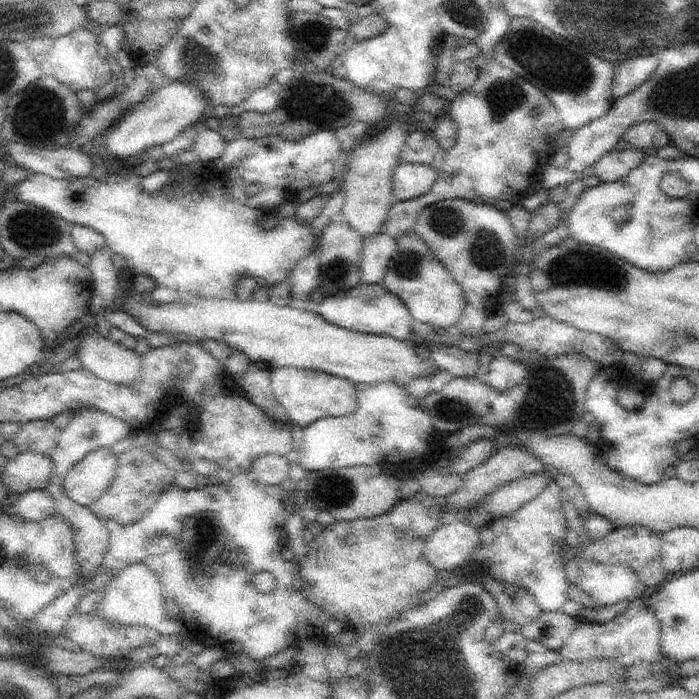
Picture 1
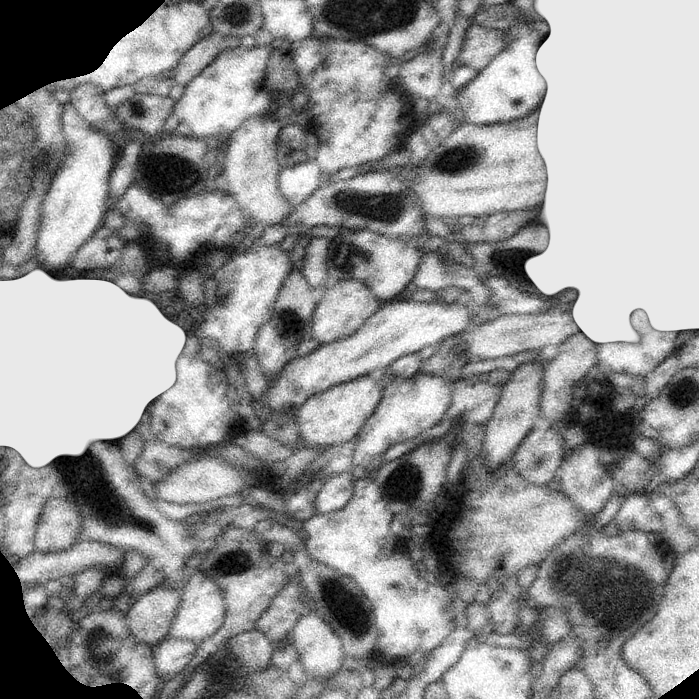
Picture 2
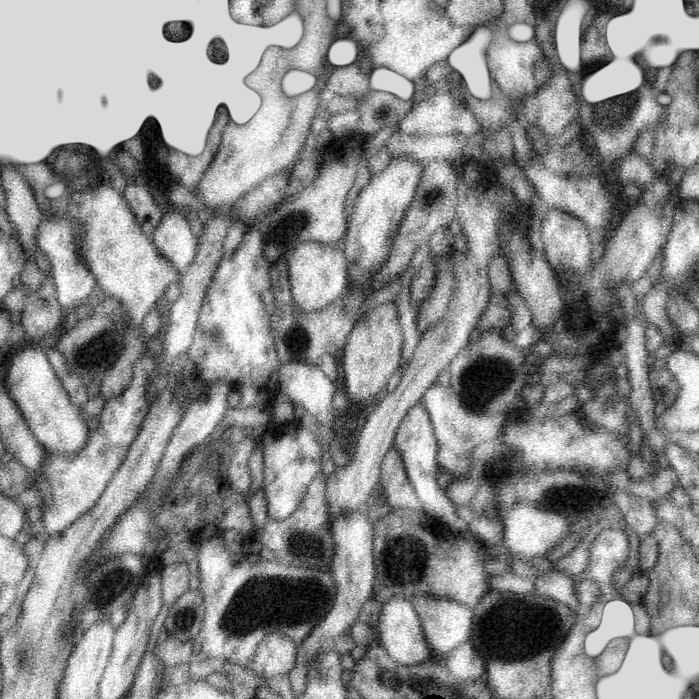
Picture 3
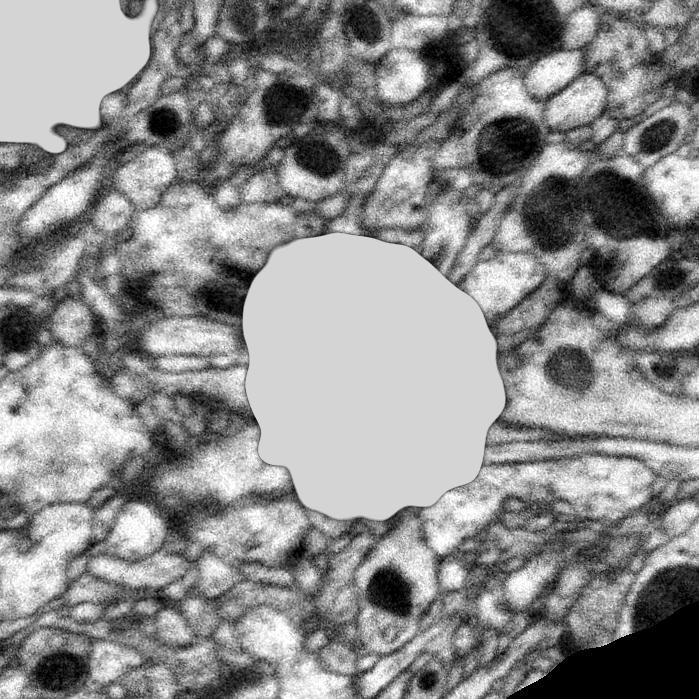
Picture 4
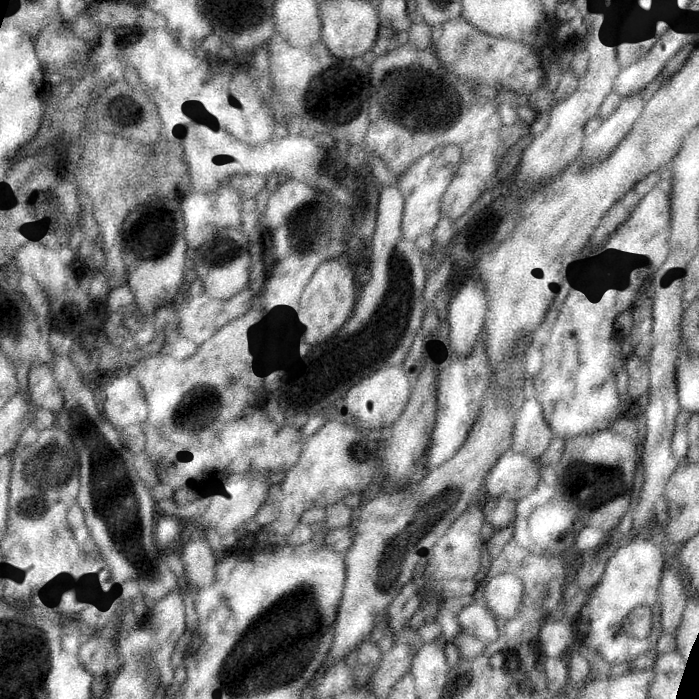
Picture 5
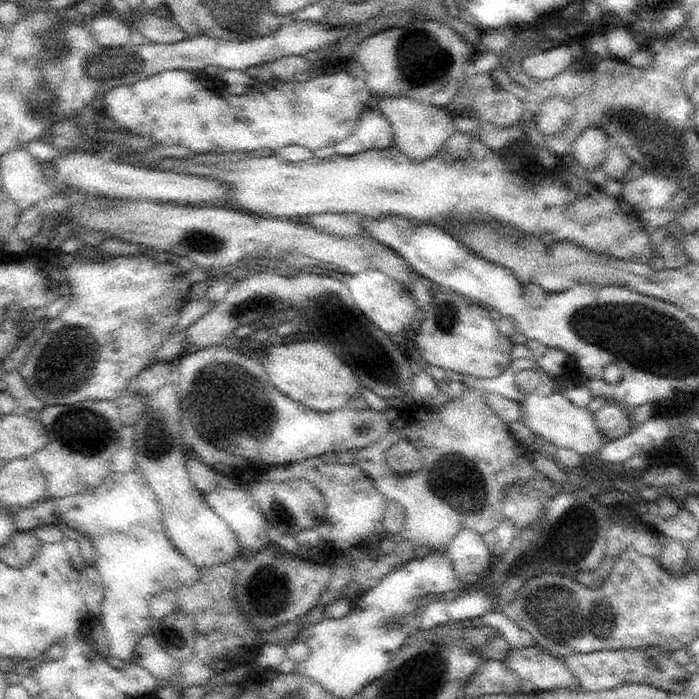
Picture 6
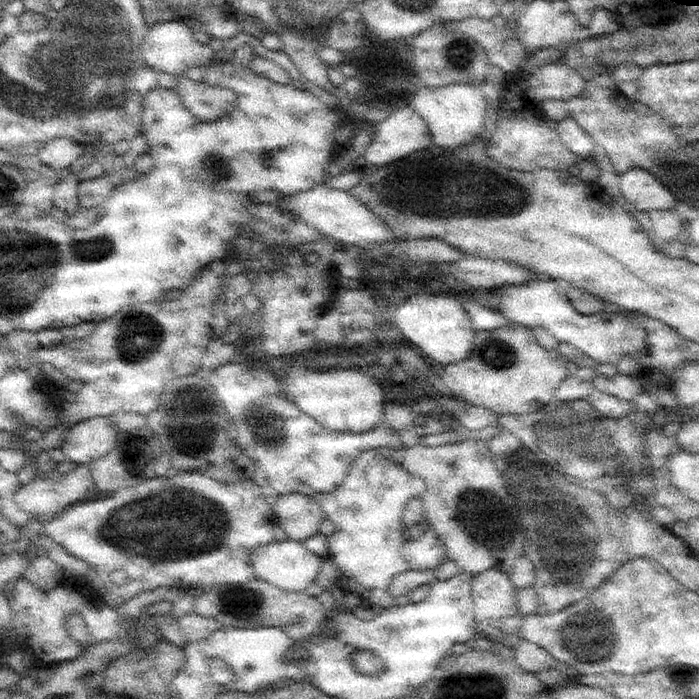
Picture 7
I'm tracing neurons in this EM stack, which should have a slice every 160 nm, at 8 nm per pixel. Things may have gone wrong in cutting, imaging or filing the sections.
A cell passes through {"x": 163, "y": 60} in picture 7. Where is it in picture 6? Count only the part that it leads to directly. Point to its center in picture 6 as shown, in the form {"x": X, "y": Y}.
{"x": 109, "y": 32}

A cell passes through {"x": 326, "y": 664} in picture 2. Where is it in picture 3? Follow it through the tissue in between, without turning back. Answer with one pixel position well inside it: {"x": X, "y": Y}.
{"x": 532, "y": 530}

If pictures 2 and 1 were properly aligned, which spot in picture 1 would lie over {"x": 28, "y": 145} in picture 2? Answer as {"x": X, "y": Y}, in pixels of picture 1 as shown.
{"x": 193, "y": 2}

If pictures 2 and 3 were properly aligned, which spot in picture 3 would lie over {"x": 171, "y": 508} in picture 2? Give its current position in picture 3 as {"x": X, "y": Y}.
{"x": 338, "y": 555}

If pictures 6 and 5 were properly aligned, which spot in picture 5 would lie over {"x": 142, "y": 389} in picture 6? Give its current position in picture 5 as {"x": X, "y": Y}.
{"x": 360, "y": 154}

